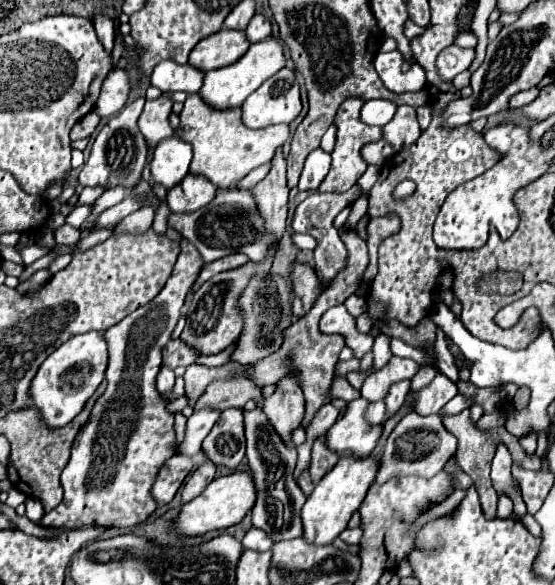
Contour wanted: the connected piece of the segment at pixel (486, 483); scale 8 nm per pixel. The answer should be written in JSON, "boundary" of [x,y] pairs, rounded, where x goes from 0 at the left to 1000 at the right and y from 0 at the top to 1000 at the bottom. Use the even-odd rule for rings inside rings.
{"boundary":[[[831,703],[823,709],[805,709],[798,713],[798,726],[805,737],[813,737],[827,761],[823,761],[823,795],[852,819],[856,826],[856,836],[863,843],[863,853],[867,853],[867,863],[870,863],[870,877],[877,887],[895,887],[895,856],[899,856],[899,846],[895,839],[888,836],[888,826],[885,826],[885,785],[892,778],[892,757],[881,754],[867,737],[859,737],[856,723],[845,716],[845,703]]]}

